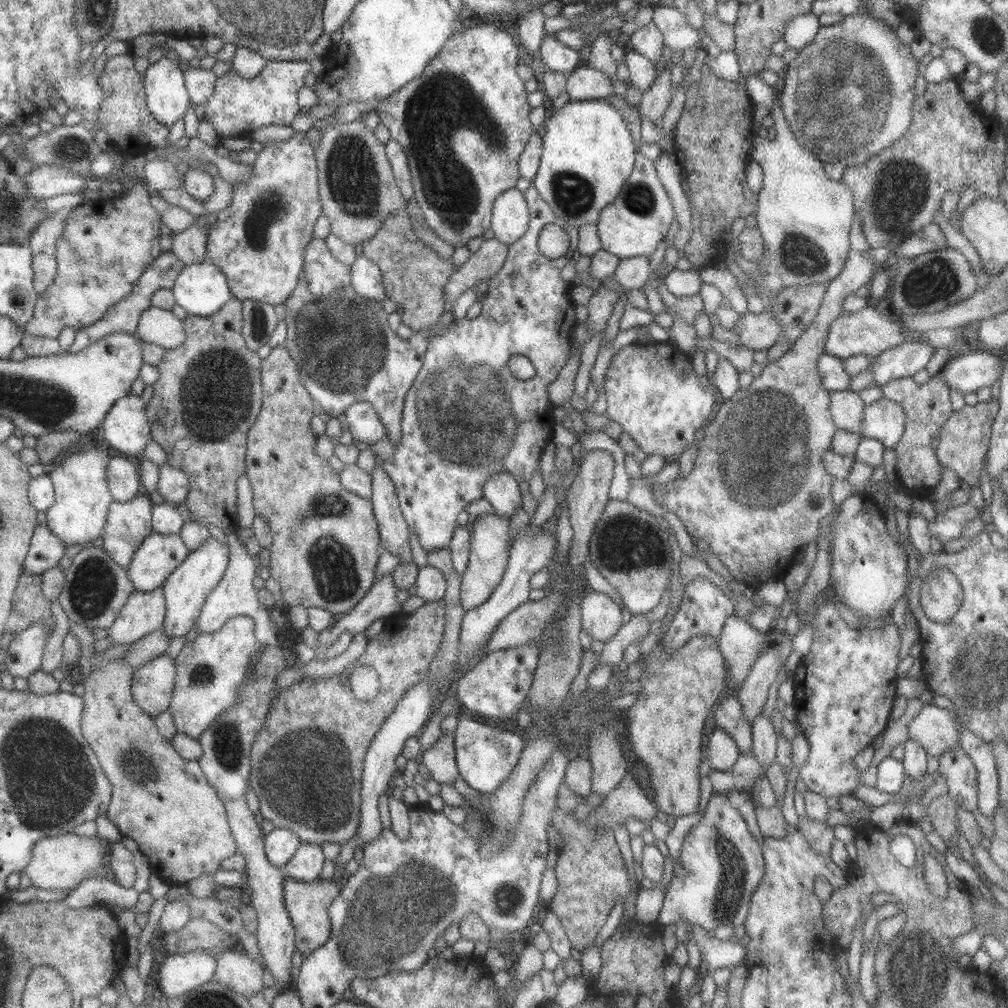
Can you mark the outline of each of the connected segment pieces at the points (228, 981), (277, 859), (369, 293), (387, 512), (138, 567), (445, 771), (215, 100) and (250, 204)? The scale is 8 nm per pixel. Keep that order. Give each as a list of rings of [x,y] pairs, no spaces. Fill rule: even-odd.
[[[238,948],[236,951],[228,951],[222,953],[218,957],[218,974],[215,981],[218,983],[228,986],[228,988],[250,998],[252,994],[260,994],[264,987],[264,974],[266,974],[266,968],[262,963],[258,963],[256,959],[250,957],[243,948]]]
[[[276,827],[265,837],[269,859],[283,869],[294,858],[303,840],[293,830]]]
[[[362,254],[352,264],[352,268],[353,285],[359,294],[370,300],[389,298],[384,273],[378,263],[374,263]]]
[[[377,466],[374,470],[373,490],[372,502],[381,525],[384,549],[399,554],[403,563],[414,563],[410,524],[401,508],[398,488],[384,466]]]
[[[155,533],[138,549],[129,573],[134,587],[141,592],[154,592],[168,583],[174,571],[190,556],[181,534]]]
[[[442,732],[438,742],[425,751],[419,761],[427,766],[438,783],[455,786],[461,775],[457,761],[456,736]]]
[[[268,61],[265,71],[253,79],[244,78],[233,69],[219,79],[216,94],[205,105],[205,119],[214,124],[223,138],[272,125],[291,126],[301,114],[300,93],[312,82],[310,61]]]
[[[299,133],[298,136],[290,140],[270,140],[265,148],[258,154],[258,158],[254,164],[254,176],[248,182],[234,185],[233,203],[226,210],[222,210],[212,217],[212,227],[209,231],[209,260],[211,263],[217,264],[229,276],[230,286],[233,293],[240,300],[262,300],[276,306],[277,304],[286,304],[293,292],[297,290],[301,283],[303,272],[306,268],[306,251],[310,243],[313,242],[314,230],[316,224],[320,220],[320,216],[324,215],[323,204],[321,201],[320,187],[320,162],[317,159],[317,147],[306,136],[306,133]]]

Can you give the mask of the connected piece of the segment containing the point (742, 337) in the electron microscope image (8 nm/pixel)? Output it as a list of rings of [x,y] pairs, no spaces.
[[[766,311],[741,314],[735,329],[738,331],[740,346],[753,351],[766,351],[782,338],[779,322],[772,313]]]

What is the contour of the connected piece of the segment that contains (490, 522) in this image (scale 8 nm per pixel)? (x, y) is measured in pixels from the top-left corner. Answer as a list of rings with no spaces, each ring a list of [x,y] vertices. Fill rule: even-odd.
[[[488,515],[478,517],[470,525],[470,562],[463,576],[462,603],[467,612],[485,604],[501,583],[502,572],[505,572],[508,566],[508,550],[511,549],[508,536],[508,526],[510,518],[504,515]]]

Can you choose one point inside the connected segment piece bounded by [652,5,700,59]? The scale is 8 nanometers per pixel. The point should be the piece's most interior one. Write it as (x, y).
(678, 36)

